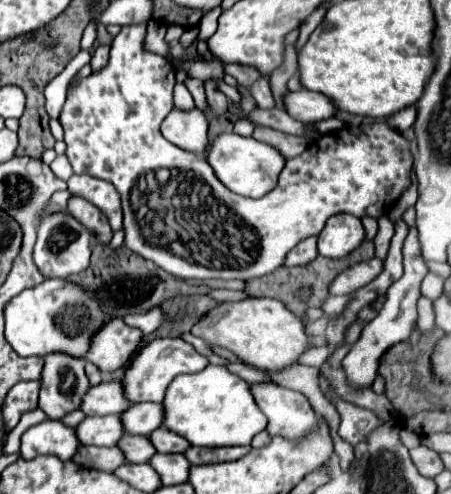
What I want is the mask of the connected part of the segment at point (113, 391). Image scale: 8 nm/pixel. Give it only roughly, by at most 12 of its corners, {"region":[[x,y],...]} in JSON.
{"region":[[104,381],[84,397],[86,415],[122,415],[132,403],[122,381]]}

